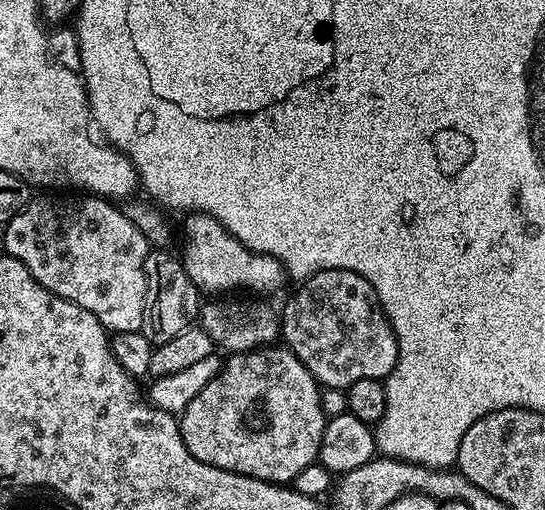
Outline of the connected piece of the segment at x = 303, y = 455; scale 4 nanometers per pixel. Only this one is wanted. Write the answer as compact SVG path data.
M284 346L261 347L252 352L234 352L228 359L222 363L219 374L215 374L215 378L211 378L211 382L207 382L207 386L203 386L203 390L199 390L199 394L195 394L195 398L191 398L184 412L180 413L181 437L187 450L191 450L196 460L212 468L231 470L235 474L247 474L251 478L259 478L272 484L292 485L293 479L303 470L307 470L307 466L318 463L317 455L323 442L323 430L327 423L327 417L321 405L322 385L318 384L311 370L307 370L307 366L303 366L303 362L299 362L299 358L295 358L295 354Z

